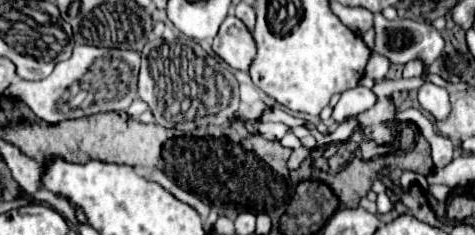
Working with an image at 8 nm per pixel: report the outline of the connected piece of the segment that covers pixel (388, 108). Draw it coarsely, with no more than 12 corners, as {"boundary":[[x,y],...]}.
{"boundary":[[389,96],[356,117],[368,135],[377,124],[395,121]]}

